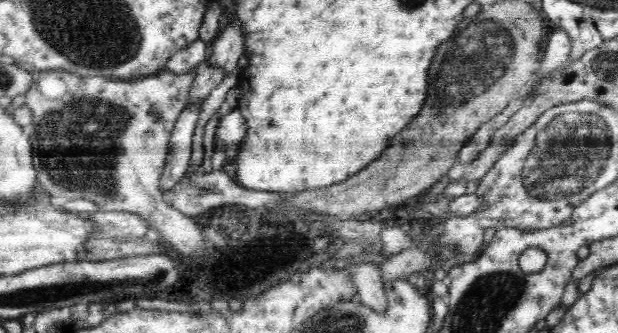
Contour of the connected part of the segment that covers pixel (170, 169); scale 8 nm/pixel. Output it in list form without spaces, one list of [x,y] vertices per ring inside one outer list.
[[[202,102],[187,104],[176,121],[168,148],[167,163],[164,166],[160,187],[169,191],[187,172],[192,154],[192,136],[196,130]]]

